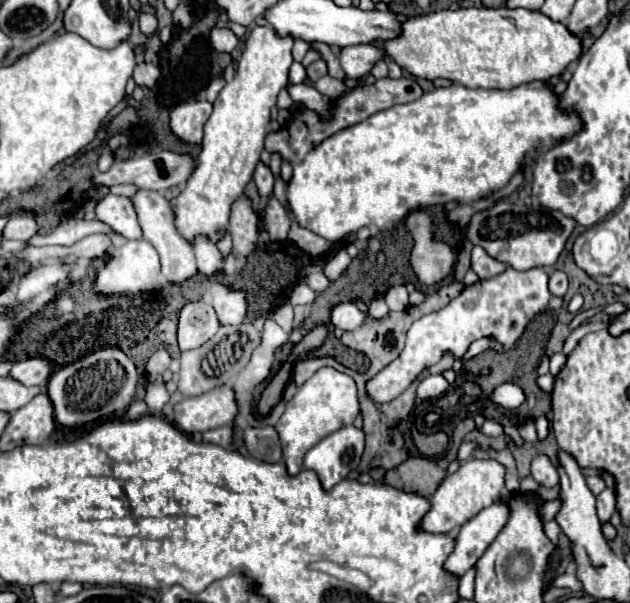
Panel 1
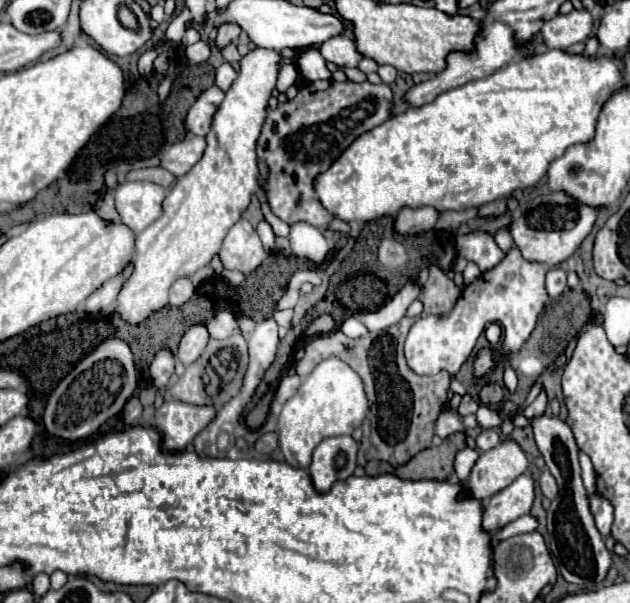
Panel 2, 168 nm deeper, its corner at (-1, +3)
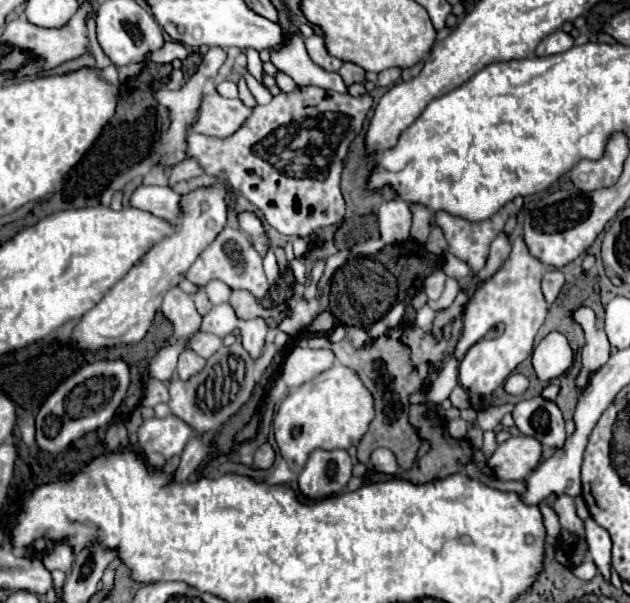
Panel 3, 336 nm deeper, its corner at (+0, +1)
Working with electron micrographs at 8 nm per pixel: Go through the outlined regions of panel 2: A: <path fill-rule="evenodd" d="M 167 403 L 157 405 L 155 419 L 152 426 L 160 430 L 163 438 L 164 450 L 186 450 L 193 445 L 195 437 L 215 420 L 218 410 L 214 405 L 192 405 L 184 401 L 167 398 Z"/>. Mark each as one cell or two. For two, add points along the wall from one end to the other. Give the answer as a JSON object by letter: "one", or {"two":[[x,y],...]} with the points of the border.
{"A":"one"}

